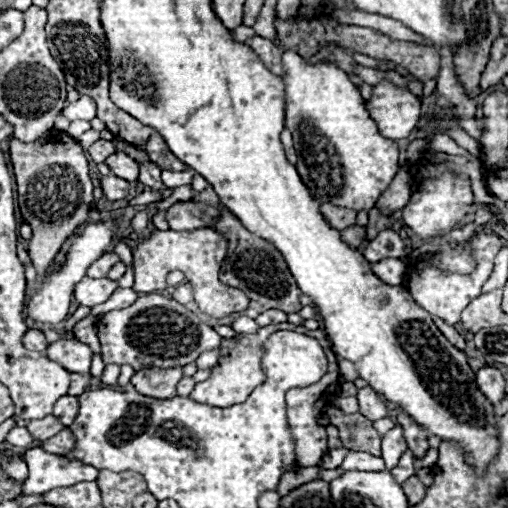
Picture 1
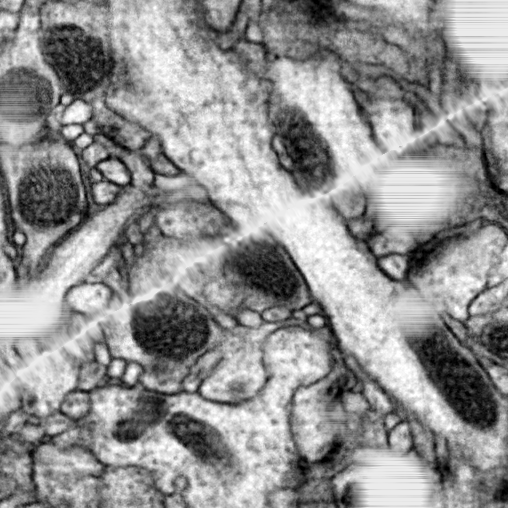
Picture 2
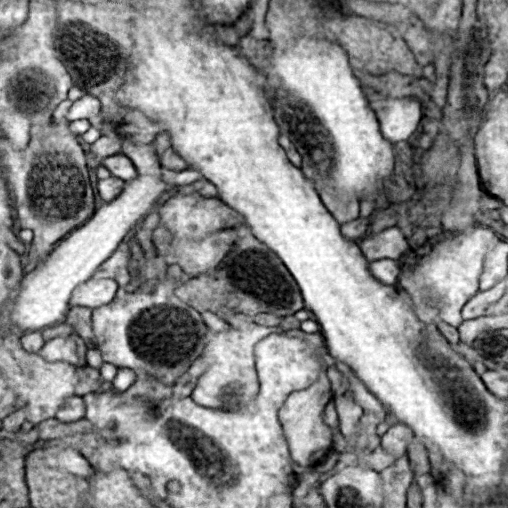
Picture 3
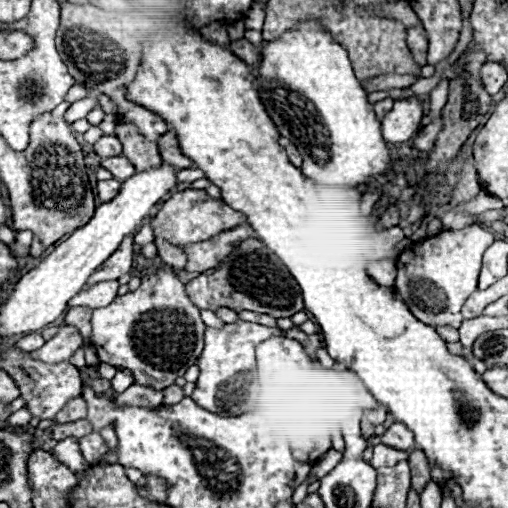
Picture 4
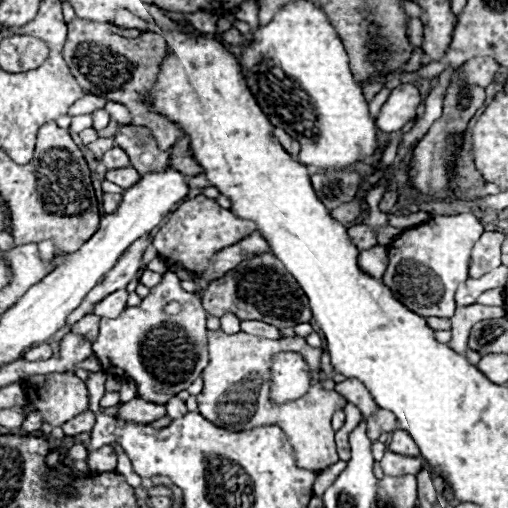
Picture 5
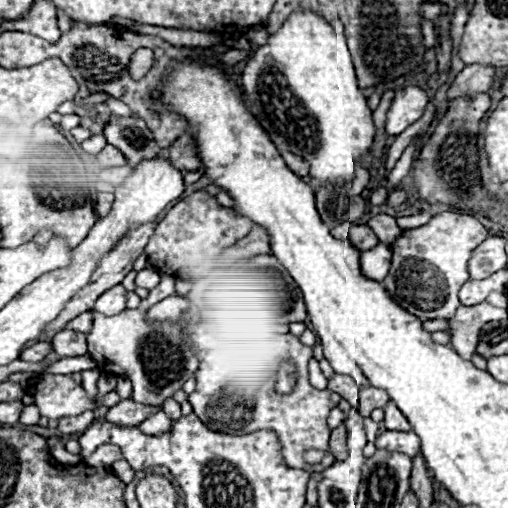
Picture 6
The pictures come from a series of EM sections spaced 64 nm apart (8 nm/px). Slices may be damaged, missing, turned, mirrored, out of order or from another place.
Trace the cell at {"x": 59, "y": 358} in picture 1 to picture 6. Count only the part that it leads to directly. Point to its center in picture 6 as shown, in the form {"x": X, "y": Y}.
{"x": 68, "y": 344}

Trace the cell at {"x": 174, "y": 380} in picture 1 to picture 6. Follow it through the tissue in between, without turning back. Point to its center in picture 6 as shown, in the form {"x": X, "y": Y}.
{"x": 127, "y": 414}

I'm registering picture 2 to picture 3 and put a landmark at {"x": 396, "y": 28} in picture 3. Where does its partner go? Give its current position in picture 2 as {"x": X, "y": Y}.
{"x": 389, "y": 33}

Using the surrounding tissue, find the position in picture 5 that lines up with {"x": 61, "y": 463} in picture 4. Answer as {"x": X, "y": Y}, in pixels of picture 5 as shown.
{"x": 67, "y": 474}

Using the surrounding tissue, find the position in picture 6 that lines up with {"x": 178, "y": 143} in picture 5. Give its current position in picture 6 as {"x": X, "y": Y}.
{"x": 173, "y": 142}

